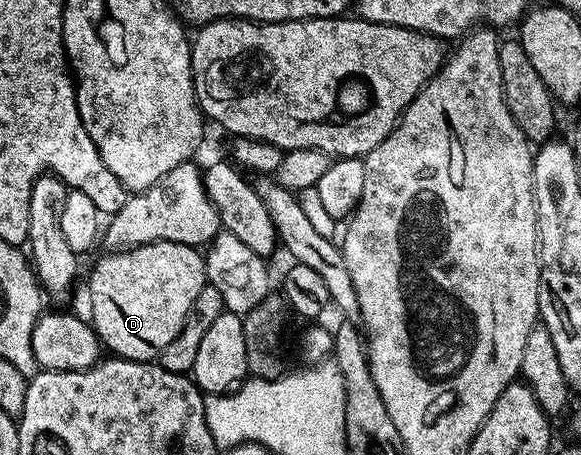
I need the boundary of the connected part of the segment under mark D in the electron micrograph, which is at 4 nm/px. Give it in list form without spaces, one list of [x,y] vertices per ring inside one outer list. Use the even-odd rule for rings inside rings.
[[[157,241],[141,245],[135,249],[110,251],[94,265],[90,273],[90,313],[89,320],[102,340],[103,346],[111,354],[124,357],[128,361],[153,362],[180,335],[196,295],[208,284],[206,280],[206,259],[195,246],[184,243]]]

